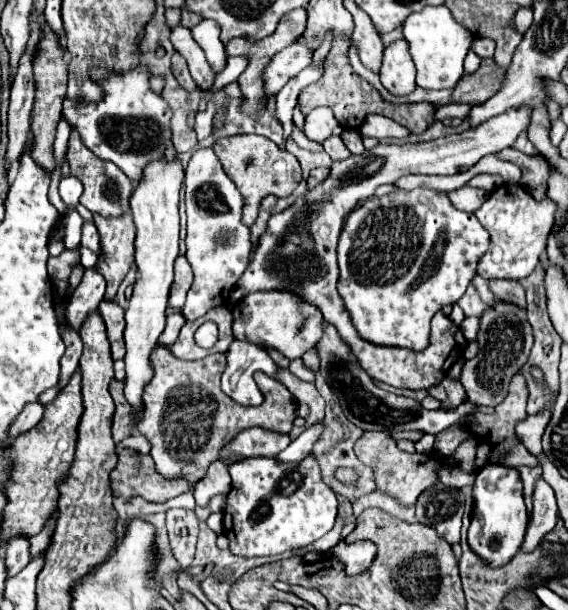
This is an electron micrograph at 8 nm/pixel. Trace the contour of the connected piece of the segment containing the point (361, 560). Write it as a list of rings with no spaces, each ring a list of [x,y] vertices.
[[[342,540],[328,554],[345,565],[347,575],[359,575],[371,565],[375,557],[375,545],[371,541],[357,541],[348,545]]]

